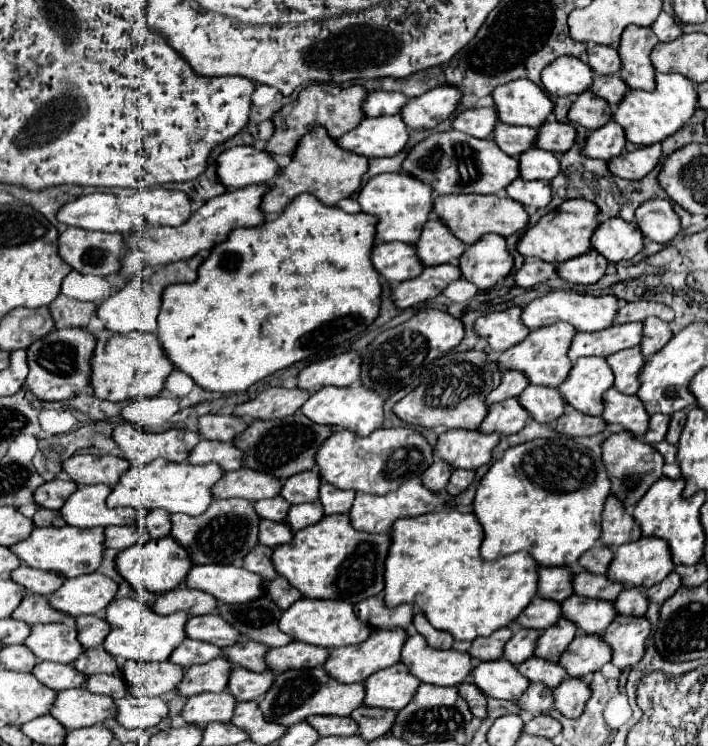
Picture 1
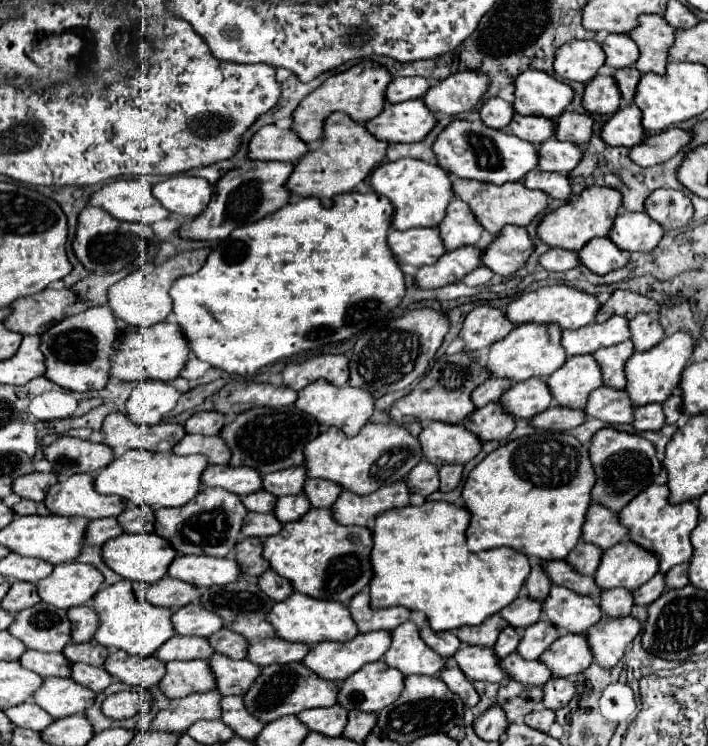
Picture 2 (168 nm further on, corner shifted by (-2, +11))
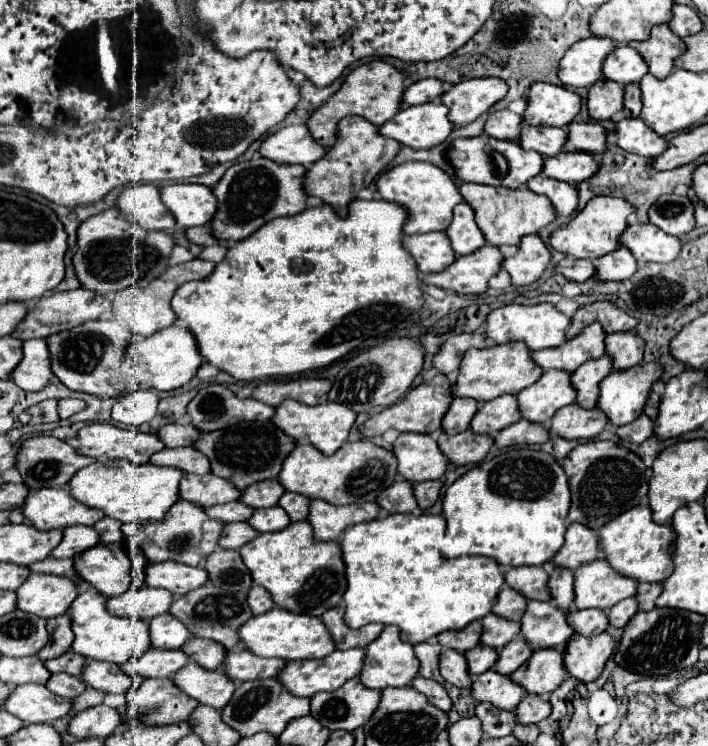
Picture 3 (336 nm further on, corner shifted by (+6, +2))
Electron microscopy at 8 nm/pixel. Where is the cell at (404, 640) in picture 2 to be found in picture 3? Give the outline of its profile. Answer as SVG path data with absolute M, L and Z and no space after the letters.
M385 625L383 633L365 649L365 665L359 673L361 683L369 689L387 689L387 687L405 687L409 685L417 673L417 657L413 653L413 645L401 639L401 631L395 625Z

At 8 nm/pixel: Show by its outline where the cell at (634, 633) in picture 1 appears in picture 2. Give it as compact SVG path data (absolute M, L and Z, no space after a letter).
M633 616L601 618L585 634L589 650L601 668L613 668L625 654L625 648L641 632L641 624Z

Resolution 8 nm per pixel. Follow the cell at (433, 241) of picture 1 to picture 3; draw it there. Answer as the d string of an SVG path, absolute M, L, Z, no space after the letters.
M459 203L457 209L453 209L453 221L445 233L455 255L469 255L485 245L485 237L479 231L473 219L473 209L467 203Z

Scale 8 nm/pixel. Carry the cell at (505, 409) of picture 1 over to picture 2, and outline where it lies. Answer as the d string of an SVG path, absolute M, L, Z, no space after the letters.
M497 402L487 404L485 408L473 410L465 420L463 426L473 432L481 442L487 440L505 440L511 430L515 428L513 418L503 412L503 408L499 408Z

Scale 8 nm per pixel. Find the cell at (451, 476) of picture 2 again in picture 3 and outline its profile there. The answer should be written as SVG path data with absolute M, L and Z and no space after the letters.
M423 481L423 483L417 483L415 485L415 497L417 497L419 507L421 509L429 509L439 499L441 487L443 487L443 481Z

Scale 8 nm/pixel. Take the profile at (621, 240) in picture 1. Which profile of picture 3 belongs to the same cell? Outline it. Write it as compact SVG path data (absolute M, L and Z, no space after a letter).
M651 223L629 225L621 233L621 247L629 249L637 261L673 261L681 249L681 239L671 237Z

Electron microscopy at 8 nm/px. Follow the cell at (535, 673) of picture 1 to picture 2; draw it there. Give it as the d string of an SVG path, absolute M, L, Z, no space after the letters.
M517 652L505 656L499 666L509 678L527 686L543 686L551 678L551 672L539 660L523 660Z

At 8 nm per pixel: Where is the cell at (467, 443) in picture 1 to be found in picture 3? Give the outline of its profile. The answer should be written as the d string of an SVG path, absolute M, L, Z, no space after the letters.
M401 433L393 443L393 453L399 461L399 475L411 483L441 479L449 465L431 435Z

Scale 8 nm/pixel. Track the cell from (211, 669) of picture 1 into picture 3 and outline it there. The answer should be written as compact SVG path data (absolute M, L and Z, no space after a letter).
M145 679L137 689L127 693L129 721L141 725L169 725L187 721L189 713L199 705L185 695L171 679Z

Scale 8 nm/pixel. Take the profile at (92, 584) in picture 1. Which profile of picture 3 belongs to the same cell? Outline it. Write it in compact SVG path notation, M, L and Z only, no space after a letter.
M31 573L29 579L17 589L17 607L25 613L51 619L51 617L67 613L75 597L77 597L77 585L71 579L63 575L51 575L51 573Z

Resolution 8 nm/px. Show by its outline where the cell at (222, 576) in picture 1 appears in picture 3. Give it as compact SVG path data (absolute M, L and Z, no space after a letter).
M163 561L147 567L145 581L149 587L161 587L181 597L193 589L207 585L209 573L205 573L203 567L189 567L175 561Z

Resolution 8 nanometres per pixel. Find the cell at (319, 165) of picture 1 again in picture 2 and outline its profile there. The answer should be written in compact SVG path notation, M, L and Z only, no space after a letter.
M335 112L325 120L323 146L319 150L307 152L295 164L295 170L287 180L287 188L293 194L315 198L333 198L337 194L351 192L385 158L387 146L389 144L385 140L377 140L373 134L369 134L365 124L355 122L345 112Z

